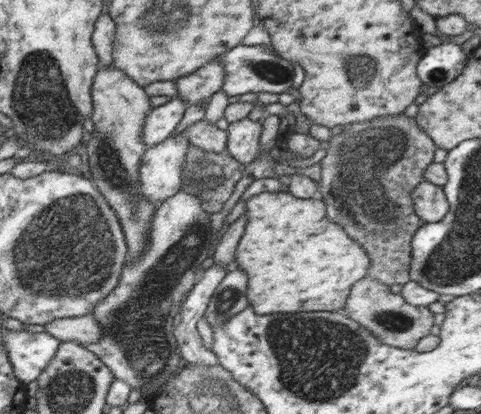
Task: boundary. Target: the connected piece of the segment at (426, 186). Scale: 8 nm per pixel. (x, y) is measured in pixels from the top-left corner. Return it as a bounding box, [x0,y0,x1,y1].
[410,180,450,223]

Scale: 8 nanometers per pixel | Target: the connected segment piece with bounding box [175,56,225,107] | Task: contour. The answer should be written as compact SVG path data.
M216 56L198 71L182 76L175 82L177 95L186 106L193 106L211 98L223 88L225 73Z

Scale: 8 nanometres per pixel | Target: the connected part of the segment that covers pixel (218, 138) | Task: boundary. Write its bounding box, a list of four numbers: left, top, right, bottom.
[185,119,227,152]

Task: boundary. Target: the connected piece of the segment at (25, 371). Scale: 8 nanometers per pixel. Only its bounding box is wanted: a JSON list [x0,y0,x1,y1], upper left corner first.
[1,328,61,384]

